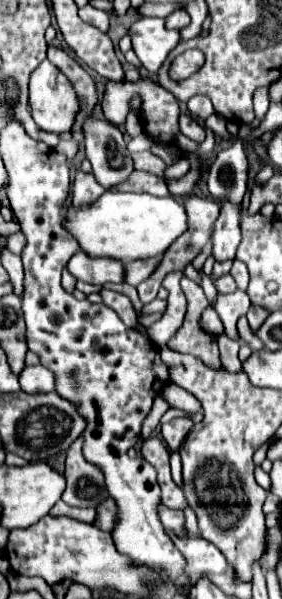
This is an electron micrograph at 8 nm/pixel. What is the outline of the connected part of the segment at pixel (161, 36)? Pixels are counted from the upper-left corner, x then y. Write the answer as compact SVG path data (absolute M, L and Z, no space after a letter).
M141 16L129 30L133 50L141 60L143 68L157 74L169 52L181 42L181 30L165 28L165 18Z

